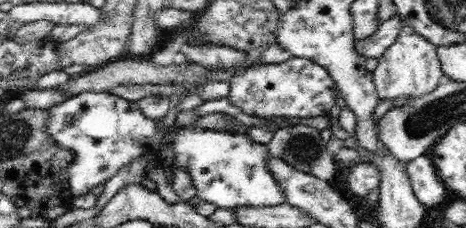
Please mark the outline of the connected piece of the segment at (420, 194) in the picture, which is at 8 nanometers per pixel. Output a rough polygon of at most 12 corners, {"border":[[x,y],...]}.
{"border":[[428,155],[405,161],[424,206],[446,201],[445,185]]}

